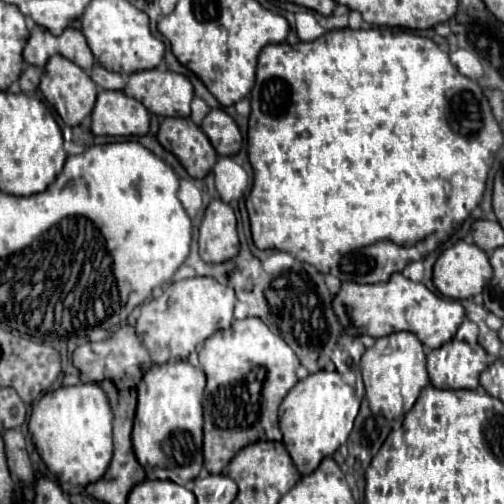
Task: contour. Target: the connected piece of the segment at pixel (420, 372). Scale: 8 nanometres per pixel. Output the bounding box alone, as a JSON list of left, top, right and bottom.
[361,332,429,420]

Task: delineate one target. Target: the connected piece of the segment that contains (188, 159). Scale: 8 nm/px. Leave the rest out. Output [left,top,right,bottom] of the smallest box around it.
[157,118,217,178]

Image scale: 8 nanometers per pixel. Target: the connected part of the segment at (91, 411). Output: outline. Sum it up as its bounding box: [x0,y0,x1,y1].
[29,384,113,486]

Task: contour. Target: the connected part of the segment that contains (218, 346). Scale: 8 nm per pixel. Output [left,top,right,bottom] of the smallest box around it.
[199,318,299,474]

